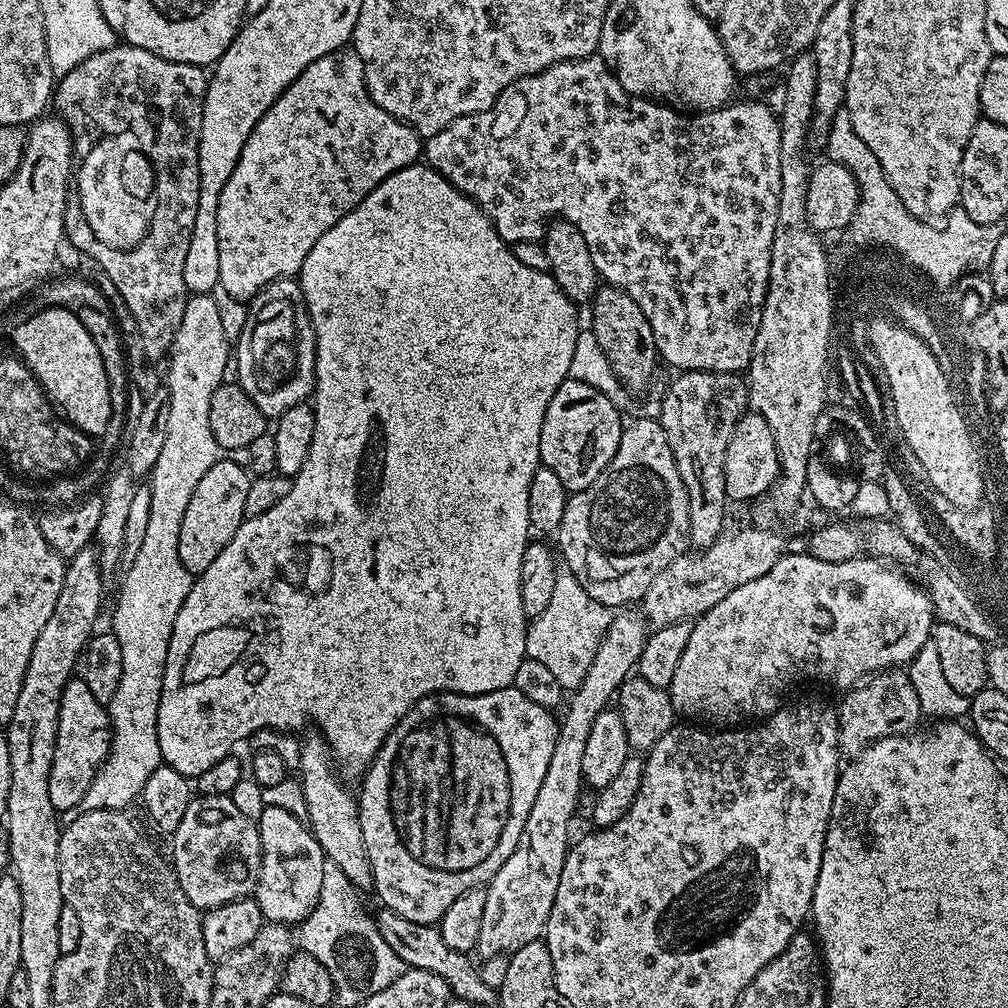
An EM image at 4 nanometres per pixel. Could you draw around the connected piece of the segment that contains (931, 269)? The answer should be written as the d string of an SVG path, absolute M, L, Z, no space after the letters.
M841 110L834 118L832 129L828 132L826 151L827 159L846 166L858 182L860 201L850 225L854 243L874 244L870 246L895 254L917 272L923 273L936 286L952 286L965 273L987 269L994 254L994 246L998 246L1001 225L973 222L963 210L949 212L939 226L910 214L910 210L902 206L902 198L894 194L894 186L890 186L882 170L882 162L878 162L870 146L866 146L866 142L862 142L862 138L854 134L848 112Z

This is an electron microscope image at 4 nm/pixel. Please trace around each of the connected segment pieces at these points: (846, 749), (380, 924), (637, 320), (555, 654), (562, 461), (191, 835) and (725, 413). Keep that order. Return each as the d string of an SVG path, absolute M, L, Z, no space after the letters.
M881 670L841 696L844 697L838 700L840 751L848 758L859 756L861 750L869 748L875 740L913 731L922 720L917 691L904 670Z
M381 907L379 911L380 916L375 917L376 929L382 934L386 946L394 950L394 954L401 959L404 966L430 970L430 974L438 974L438 978L448 983L448 991L455 999L475 1001L475 996L482 992L482 985L480 969L469 953L450 950L446 942L442 942L439 927L422 922L410 922L410 918L402 918L394 910L386 907Z
M600 286L592 296L591 308L590 331L594 338L598 338L598 346L602 346L602 354L606 354L614 374L629 393L642 391L651 382L658 365L654 330L650 330L650 322L646 314L642 314L642 306L638 306L638 302L634 302L634 298L620 288Z
M570 574L557 575L550 606L546 606L542 614L531 617L526 634L525 657L542 662L542 666L554 673L554 678L558 678L563 688L575 690L582 678L586 678L586 670L590 670L590 662L594 662L594 654L598 654L598 646L613 615L613 609L586 594L578 578Z
M571 378L564 380L554 398L550 398L550 406L546 406L546 414L542 418L541 465L554 470L569 493L586 490L618 450L622 427L620 416L621 409L616 408L606 394L594 390L594 386L586 386L586 382Z
M197 795L186 806L186 815L178 822L178 830L171 833L172 854L170 863L176 871L181 890L186 898L198 909L217 908L226 902L247 900L255 893L256 883L260 877L260 829L257 821L246 818L234 806L231 796Z
M681 371L677 376L680 377L660 400L658 419L690 502L689 545L703 550L714 546L726 528L724 511L730 507L726 494L726 446L730 446L734 426L749 411L748 386L745 377L734 372Z

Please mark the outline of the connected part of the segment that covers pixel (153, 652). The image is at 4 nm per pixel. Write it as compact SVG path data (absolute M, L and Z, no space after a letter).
M211 294L189 295L186 314L182 314L178 334L172 343L170 359L168 372L172 375L172 384L168 393L172 403L172 421L166 425L166 442L162 446L162 454L158 454L158 462L146 480L150 490L150 519L142 546L138 549L138 558L127 565L125 572L128 573L116 598L116 609L112 612L110 624L110 631L118 638L118 646L122 646L122 682L118 682L118 690L106 706L108 715L112 717L112 743L100 773L94 782L90 782L90 790L86 790L82 798L79 807L81 813L127 809L127 804L131 800L133 803L139 797L142 786L146 786L146 778L150 778L150 774L154 774L154 770L158 770L162 763L158 746L158 702L162 694L166 654L170 646L170 634L174 630L174 618L178 618L178 610L182 610L182 602L186 602L186 594L190 594L194 579L193 573L182 566L182 558L178 558L182 514L186 514L190 494L194 494L194 486L198 486L202 474L206 474L206 470L210 470L210 466L214 466L214 462L222 456L222 449L210 430L210 398L214 390L225 383L224 371L230 368L230 342L222 332L221 318Z

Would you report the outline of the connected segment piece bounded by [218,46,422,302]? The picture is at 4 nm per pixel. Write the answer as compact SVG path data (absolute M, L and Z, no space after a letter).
M345 46L339 48L337 52L331 52L318 58L318 62L310 62L310 66L306 66L306 70L302 70L302 74L298 74L298 78L294 78L294 82L290 82L288 89L272 103L270 110L266 110L266 114L262 114L262 118L254 126L254 130L250 130L250 138L246 138L246 146L242 146L242 154L234 166L234 174L230 174L230 178L226 178L226 186L222 186L222 198L218 198L220 284L226 288L232 298L248 302L253 296L257 296L270 281L295 277L300 271L302 262L306 262L306 254L310 254L314 242L318 242L318 238L322 238L322 234L326 234L326 230L330 230L330 226L334 226L334 222L346 218L346 214L350 214L350 210L357 208L380 183L386 178L390 178L390 174L394 174L400 168L417 163L421 156L422 138L420 135L409 124L403 124L398 118L386 114L386 110L382 110L382 106L378 106L370 98L368 87L364 81L362 58L358 58L355 50Z

